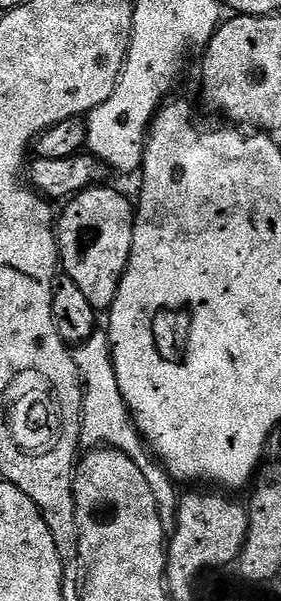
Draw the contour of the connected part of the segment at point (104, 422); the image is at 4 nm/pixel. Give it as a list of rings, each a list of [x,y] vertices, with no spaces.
[[[96,330],[89,341],[78,344],[73,351],[75,364],[79,370],[79,378],[83,384],[83,418],[79,425],[80,444],[84,448],[98,449],[112,447],[114,451],[125,453],[145,473],[145,481],[149,481],[149,489],[153,489],[153,497],[157,501],[157,509],[161,517],[164,536],[174,535],[179,520],[179,496],[175,491],[176,480],[168,475],[163,464],[151,454],[151,449],[143,436],[135,428],[131,411],[125,405],[125,397],[121,397],[121,385],[117,385],[117,373],[111,356],[111,341],[108,332]]]

